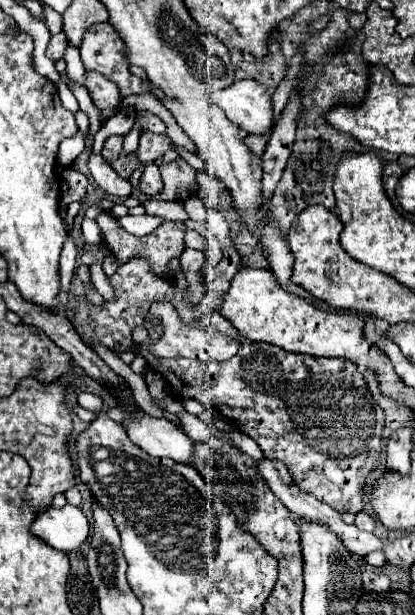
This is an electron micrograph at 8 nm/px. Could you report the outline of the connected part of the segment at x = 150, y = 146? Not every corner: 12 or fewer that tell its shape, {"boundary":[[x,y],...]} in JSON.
{"boundary":[[150,130],[140,134],[138,160],[132,172],[132,196],[140,204],[148,198],[138,192],[138,174],[178,146],[166,134]]}

